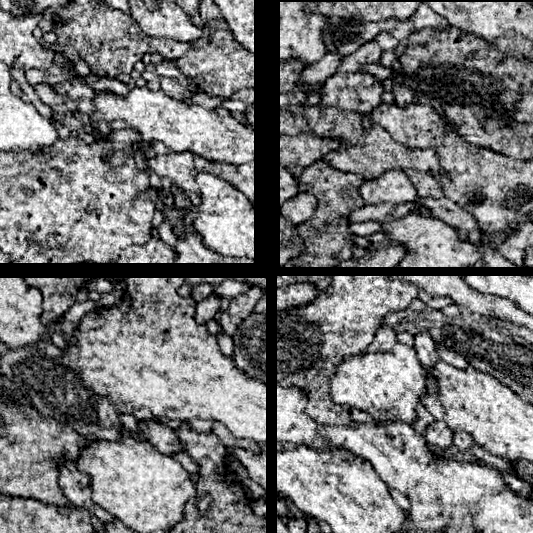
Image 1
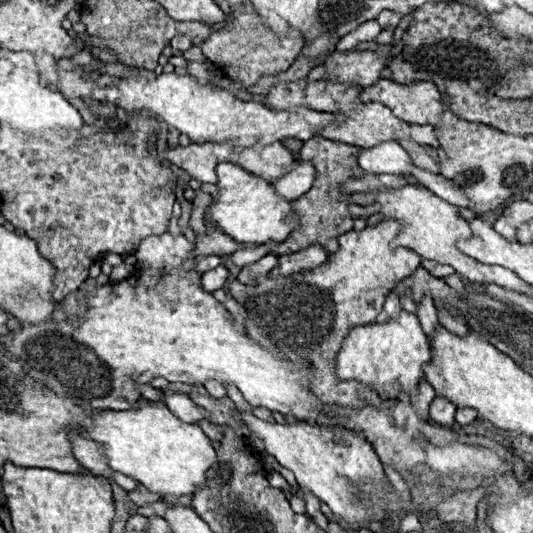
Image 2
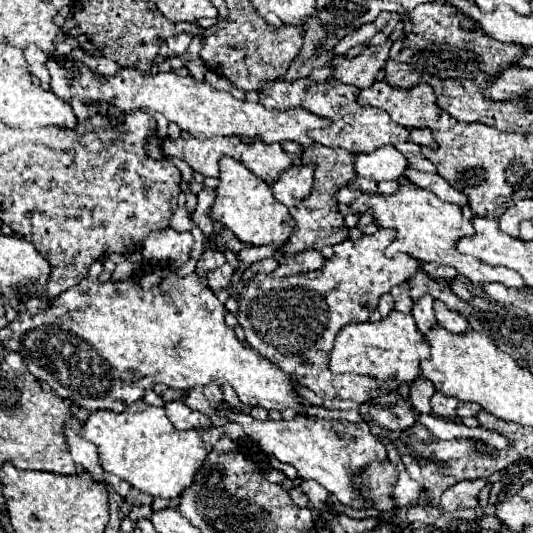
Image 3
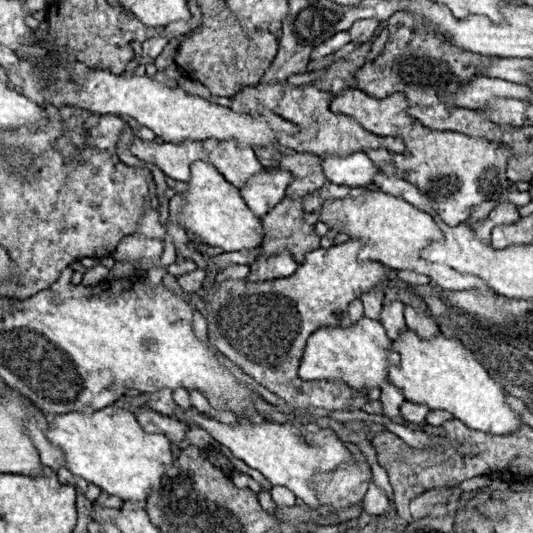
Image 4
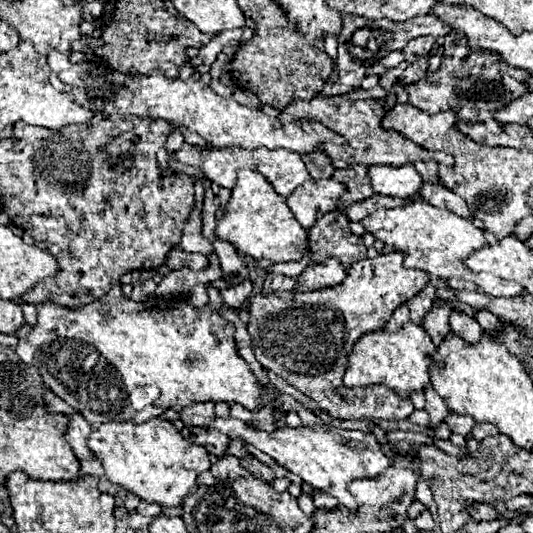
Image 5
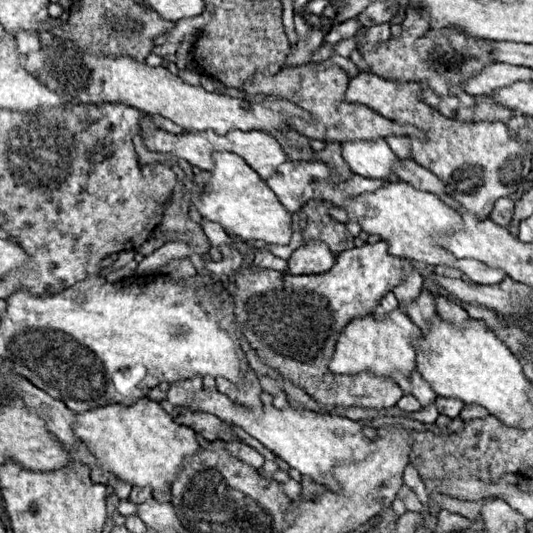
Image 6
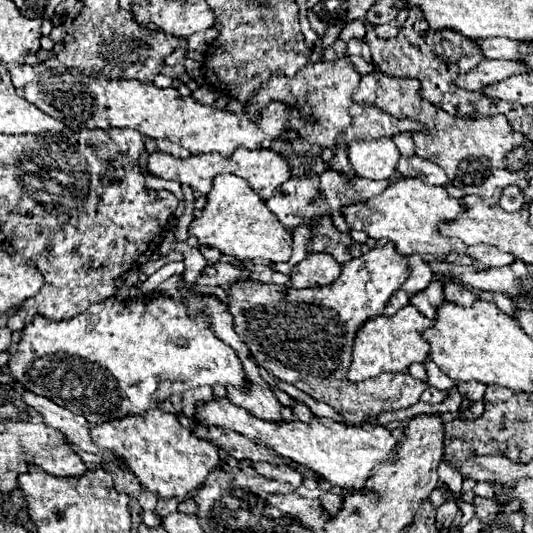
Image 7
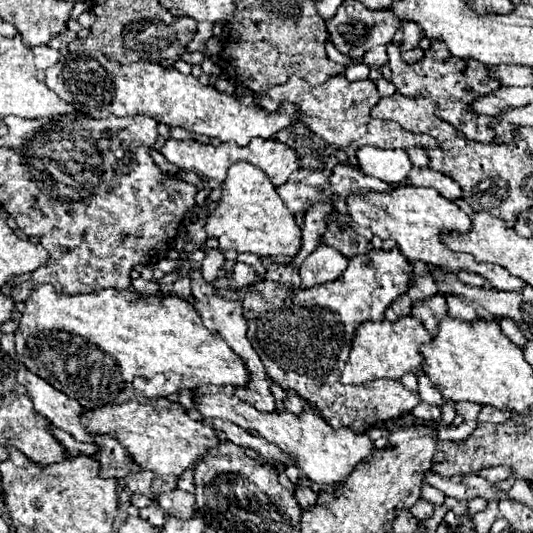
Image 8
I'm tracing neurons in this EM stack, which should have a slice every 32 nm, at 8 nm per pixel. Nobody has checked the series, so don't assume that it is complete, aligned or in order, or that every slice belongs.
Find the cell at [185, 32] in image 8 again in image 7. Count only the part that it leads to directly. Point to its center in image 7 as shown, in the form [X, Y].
[104, 43]

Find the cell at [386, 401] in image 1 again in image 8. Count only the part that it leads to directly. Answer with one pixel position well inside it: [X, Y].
[380, 350]

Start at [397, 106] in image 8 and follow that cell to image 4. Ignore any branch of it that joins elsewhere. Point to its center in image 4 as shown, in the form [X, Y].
[457, 173]

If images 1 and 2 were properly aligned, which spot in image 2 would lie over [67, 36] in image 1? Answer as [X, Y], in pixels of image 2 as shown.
[96, 25]

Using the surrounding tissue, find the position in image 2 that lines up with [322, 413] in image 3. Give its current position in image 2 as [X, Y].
[321, 419]

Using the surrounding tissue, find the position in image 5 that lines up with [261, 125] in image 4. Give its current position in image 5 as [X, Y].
[312, 139]

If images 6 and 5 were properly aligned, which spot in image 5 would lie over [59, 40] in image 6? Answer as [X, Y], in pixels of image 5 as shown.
[89, 58]

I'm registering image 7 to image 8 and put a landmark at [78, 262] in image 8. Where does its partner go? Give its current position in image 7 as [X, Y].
[70, 282]

